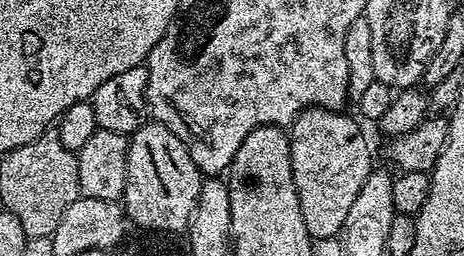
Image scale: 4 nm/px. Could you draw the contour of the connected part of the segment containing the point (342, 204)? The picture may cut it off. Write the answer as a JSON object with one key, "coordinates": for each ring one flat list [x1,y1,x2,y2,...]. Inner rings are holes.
{"coordinates":[[308,107,297,116,288,128,289,148,291,149,291,173,295,181,295,193,299,197,299,209,303,213,303,225,307,225,310,239,338,236,343,229,347,213,355,202,355,197,363,187,373,159,369,156,369,143,361,132,362,124,356,118,344,115,344,110,329,111,325,107]]}

